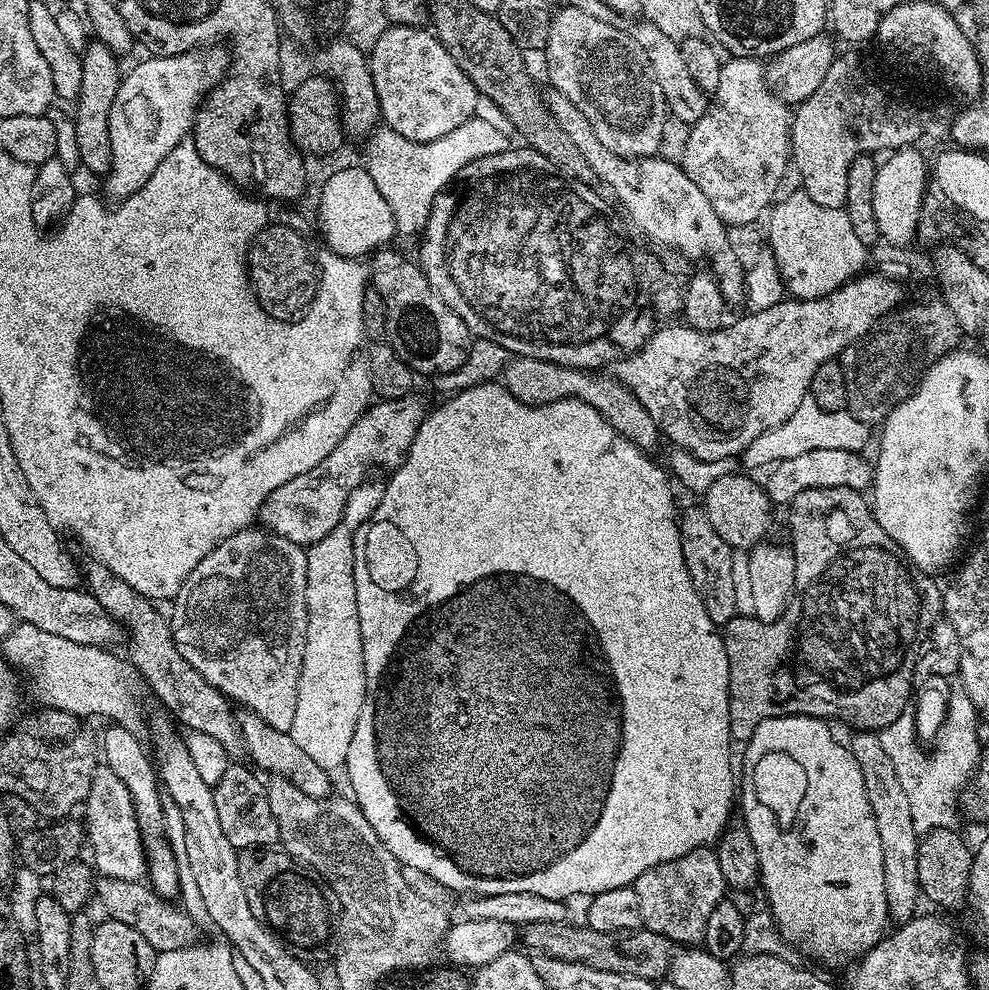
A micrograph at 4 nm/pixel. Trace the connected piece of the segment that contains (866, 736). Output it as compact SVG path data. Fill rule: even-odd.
M857 730L854 734L855 745L850 755L858 762L862 770L862 782L866 782L866 798L870 798L870 806L874 814L874 822L878 826L878 838L882 841L882 878L886 878L886 902L888 915L893 921L903 922L911 920L917 915L916 903L921 903L922 893L918 882L918 846L920 836L914 828L913 815L910 814L910 800L906 796L906 789L902 786L898 771L890 763L886 750L882 750L882 742L875 731Z

